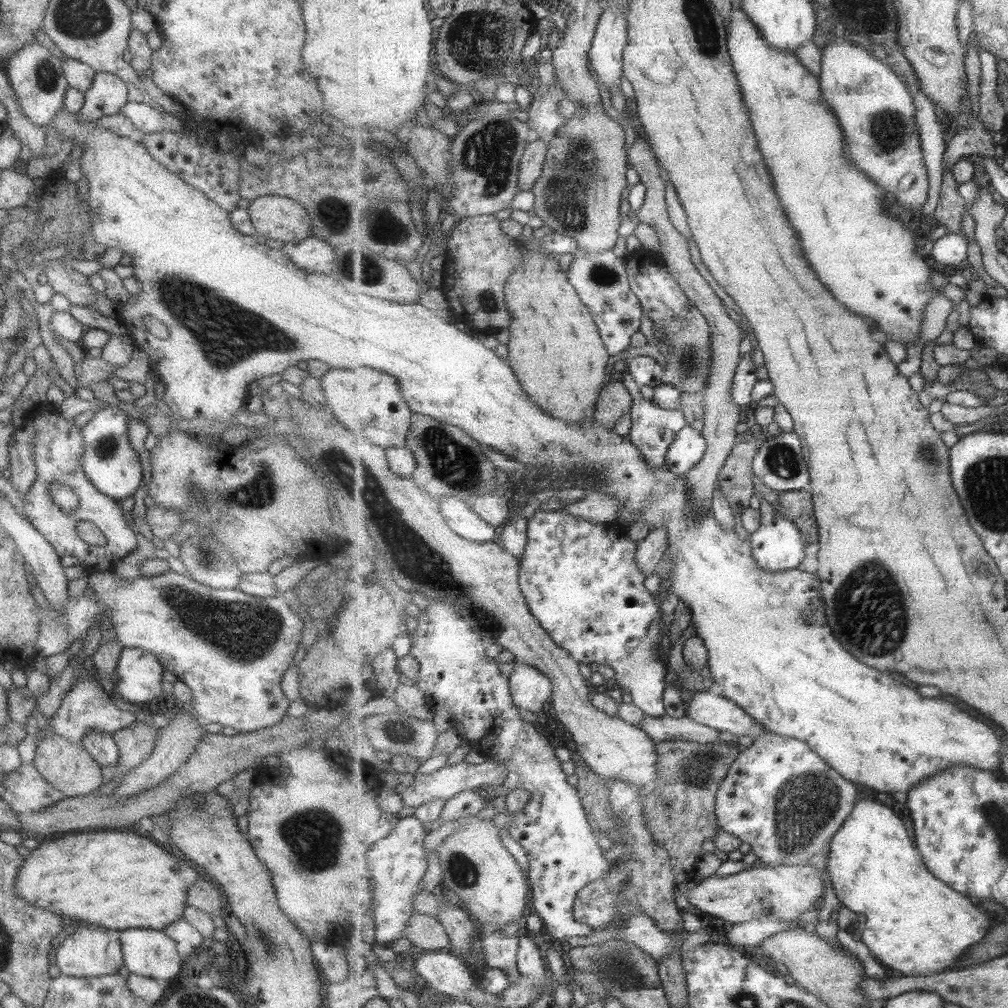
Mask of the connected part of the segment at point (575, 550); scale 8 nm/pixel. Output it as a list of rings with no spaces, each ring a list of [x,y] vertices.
[[[537,509],[529,520],[528,549],[521,559],[521,584],[530,608],[558,645],[566,647],[582,664],[610,664],[616,669],[616,682],[627,689],[648,715],[666,716],[665,692],[672,675],[664,668],[658,653],[664,627],[663,610],[646,588],[646,573],[639,564],[641,542],[628,536],[627,528],[615,521],[596,523],[566,511]]]

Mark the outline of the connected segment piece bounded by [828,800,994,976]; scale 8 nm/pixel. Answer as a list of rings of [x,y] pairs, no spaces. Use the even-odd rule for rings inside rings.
[[[858,800],[856,809],[851,815],[851,818],[840,829],[840,832],[836,834],[834,842],[832,842],[832,848],[829,854],[828,860],[828,873],[830,873],[831,881],[835,892],[837,893],[843,904],[853,912],[859,914],[865,914],[867,916],[867,923],[865,924],[865,931],[862,934],[864,942],[870,946],[874,951],[874,954],[884,963],[887,967],[891,967],[894,970],[899,970],[905,976],[932,976],[943,971],[947,971],[948,966],[954,966],[958,964],[964,954],[968,952],[968,948],[972,948],[974,944],[982,942],[986,938],[986,934],[994,929],[992,928],[992,920],[988,914],[980,912],[980,908],[970,900],[969,895],[962,894],[960,891],[956,891],[953,887],[950,887],[948,883],[943,882],[937,878],[928,866],[926,866],[925,858],[922,852],[918,850],[918,846],[914,844],[912,836],[910,836],[910,830],[906,826],[906,822],[888,806],[876,802],[876,800]]]

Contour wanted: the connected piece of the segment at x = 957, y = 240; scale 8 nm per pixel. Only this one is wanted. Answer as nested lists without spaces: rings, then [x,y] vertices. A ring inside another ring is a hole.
[[[948,232],[936,243],[933,256],[942,265],[954,265],[962,269],[968,260],[968,237],[964,233]]]

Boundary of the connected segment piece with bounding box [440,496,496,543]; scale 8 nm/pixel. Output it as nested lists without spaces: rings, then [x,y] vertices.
[[[448,496],[442,498],[440,504],[440,510],[450,528],[464,539],[480,543],[496,540],[496,527],[482,519],[470,503]]]

